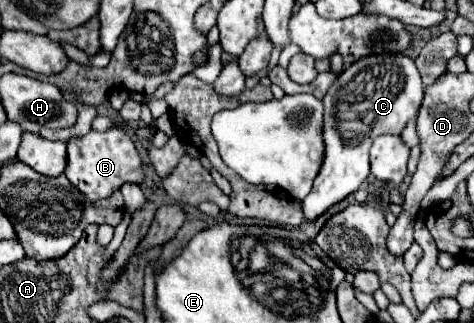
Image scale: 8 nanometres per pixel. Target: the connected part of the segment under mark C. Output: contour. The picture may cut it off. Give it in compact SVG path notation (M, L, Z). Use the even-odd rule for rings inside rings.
M403 52L369 54L343 70L339 80L325 94L323 144L325 158L313 182L313 190L301 202L305 218L315 220L329 206L357 192L369 176L369 148L381 134L401 134L409 120L417 118L423 102L423 82L415 60Z

